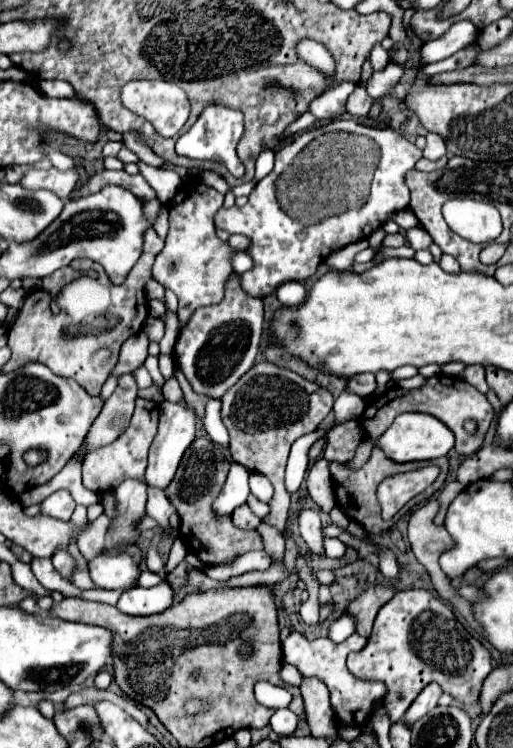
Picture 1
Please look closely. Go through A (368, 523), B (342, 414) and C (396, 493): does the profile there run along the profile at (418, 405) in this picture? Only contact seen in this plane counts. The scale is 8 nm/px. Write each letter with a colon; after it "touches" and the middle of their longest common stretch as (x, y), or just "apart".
A: touches (362, 466)
B: touches (363, 411)
C: apart

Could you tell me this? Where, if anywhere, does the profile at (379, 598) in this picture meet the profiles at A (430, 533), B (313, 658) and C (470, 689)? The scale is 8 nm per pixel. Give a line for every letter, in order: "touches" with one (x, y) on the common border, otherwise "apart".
A: apart
B: touches (361, 635)
C: touches (378, 612)

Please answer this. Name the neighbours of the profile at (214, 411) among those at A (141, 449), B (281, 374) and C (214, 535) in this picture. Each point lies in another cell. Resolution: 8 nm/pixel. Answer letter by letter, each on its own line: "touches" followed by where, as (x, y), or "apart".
A: apart
B: touches (224, 424)
C: touches (212, 440)

